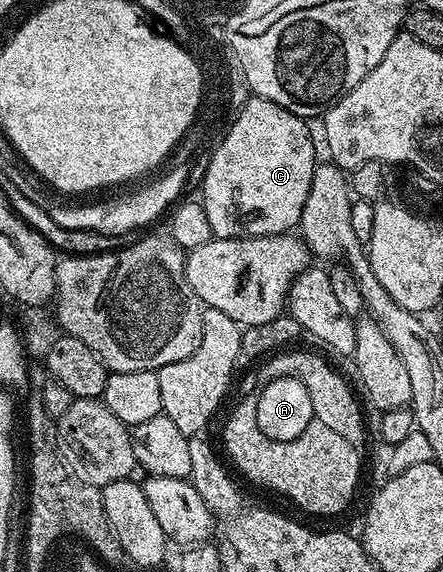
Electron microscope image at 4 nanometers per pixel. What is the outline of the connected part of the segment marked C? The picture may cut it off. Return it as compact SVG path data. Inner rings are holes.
M253 95L248 97L235 118L238 125L234 125L230 132L230 141L218 149L214 165L208 161L204 165L200 200L215 237L271 237L297 230L302 220L304 199L308 199L308 187L312 187L316 164L314 141L306 126L309 124L292 111Z

